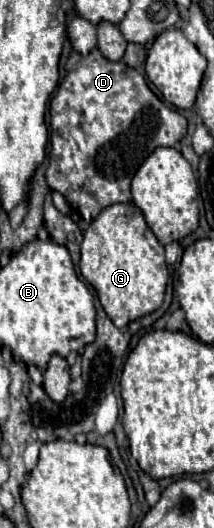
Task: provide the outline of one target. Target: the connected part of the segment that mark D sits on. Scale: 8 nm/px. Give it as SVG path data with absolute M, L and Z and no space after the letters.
M93 48L87 56L73 52L65 70L67 74L49 104L51 150L45 178L49 188L61 192L69 206L87 224L91 224L103 208L119 202L131 202L131 178L137 168L155 148L175 146L187 134L187 120L177 110L163 104L149 90L145 78L137 70L129 68L125 62L105 60L97 48Z

